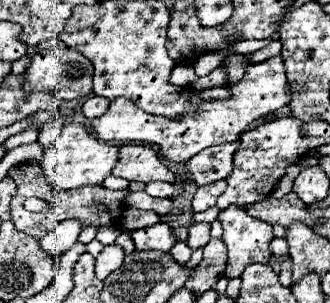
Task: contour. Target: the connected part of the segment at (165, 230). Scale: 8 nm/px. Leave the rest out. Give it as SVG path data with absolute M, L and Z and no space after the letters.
M156 223L146 229L138 229L132 233L136 249L158 249L158 251L170 251L176 243L176 237L172 237L172 227L168 223Z

